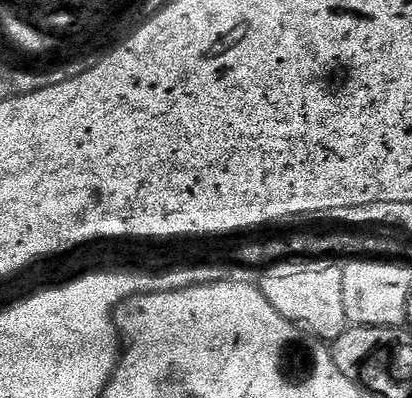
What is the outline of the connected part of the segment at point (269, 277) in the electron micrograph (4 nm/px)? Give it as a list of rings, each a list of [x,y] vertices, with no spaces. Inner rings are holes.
[[[287,259],[263,268],[261,273],[262,278],[256,281],[258,289],[283,319],[322,343],[333,343],[340,334],[346,332],[348,322],[344,315],[341,264],[330,259]]]

